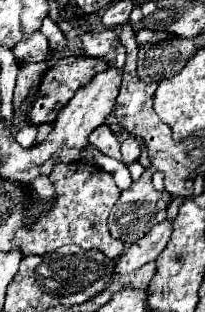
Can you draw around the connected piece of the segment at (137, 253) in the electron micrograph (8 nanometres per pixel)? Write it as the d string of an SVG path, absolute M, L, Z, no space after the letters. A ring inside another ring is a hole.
M171 220L159 222L157 226L153 226L153 230L149 230L149 234L145 234L145 238L141 238L139 242L135 242L133 246L129 246L115 264L115 274L127 274L127 272L135 272L137 268L145 266L147 262L157 260L157 256L163 252L163 248L167 246L169 238L171 238Z

